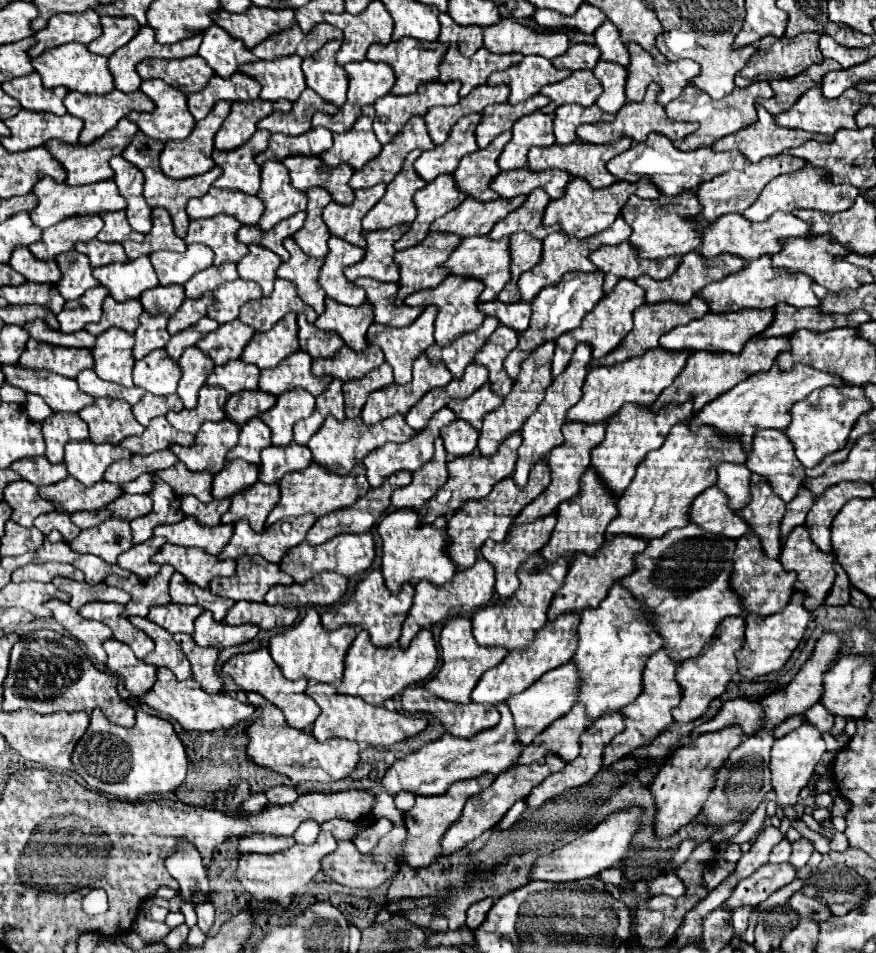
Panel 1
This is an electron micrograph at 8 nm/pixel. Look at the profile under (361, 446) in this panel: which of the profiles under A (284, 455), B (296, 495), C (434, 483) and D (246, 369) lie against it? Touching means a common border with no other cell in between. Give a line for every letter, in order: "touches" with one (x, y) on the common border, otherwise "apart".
A: touches (310, 451)
B: touches (336, 472)
C: apart
D: apart

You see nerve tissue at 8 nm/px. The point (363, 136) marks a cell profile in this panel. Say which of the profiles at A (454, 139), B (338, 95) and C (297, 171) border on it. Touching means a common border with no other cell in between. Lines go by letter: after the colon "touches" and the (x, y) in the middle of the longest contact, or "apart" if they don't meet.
A: apart
B: apart
C: touches (337, 165)

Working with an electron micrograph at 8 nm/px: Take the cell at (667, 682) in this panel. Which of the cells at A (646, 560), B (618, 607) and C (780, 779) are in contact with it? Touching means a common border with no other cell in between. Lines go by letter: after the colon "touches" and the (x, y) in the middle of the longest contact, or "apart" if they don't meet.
A: touches (668, 656)
B: touches (640, 680)
C: apart

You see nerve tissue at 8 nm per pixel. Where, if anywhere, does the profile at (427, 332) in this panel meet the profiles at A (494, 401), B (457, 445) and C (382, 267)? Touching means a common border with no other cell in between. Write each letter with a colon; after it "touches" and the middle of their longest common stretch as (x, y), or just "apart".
A: apart
B: apart
C: apart

